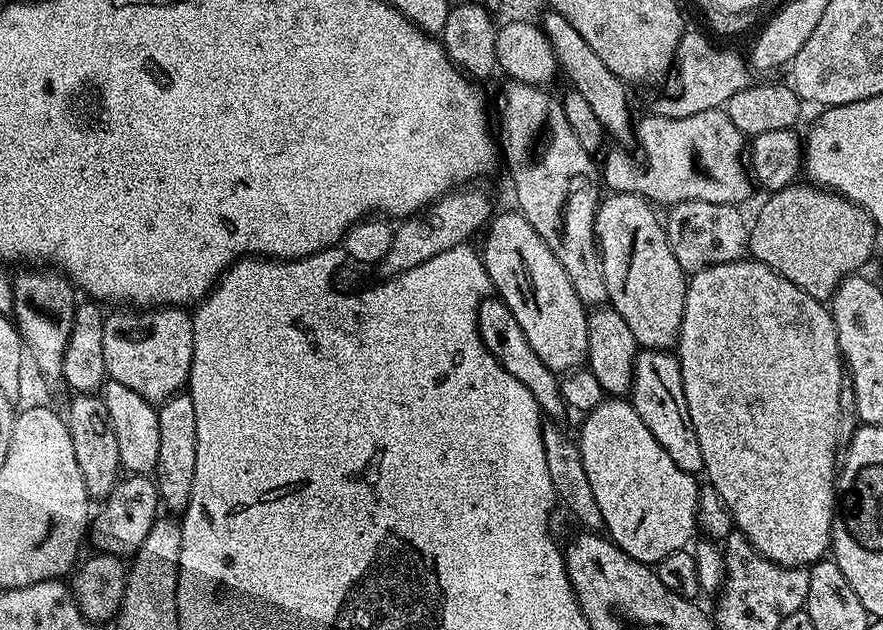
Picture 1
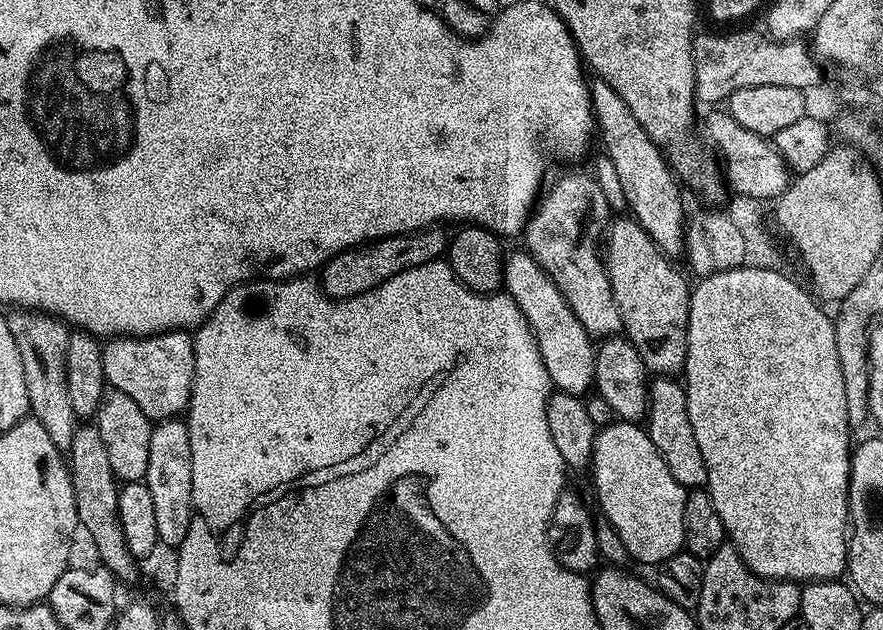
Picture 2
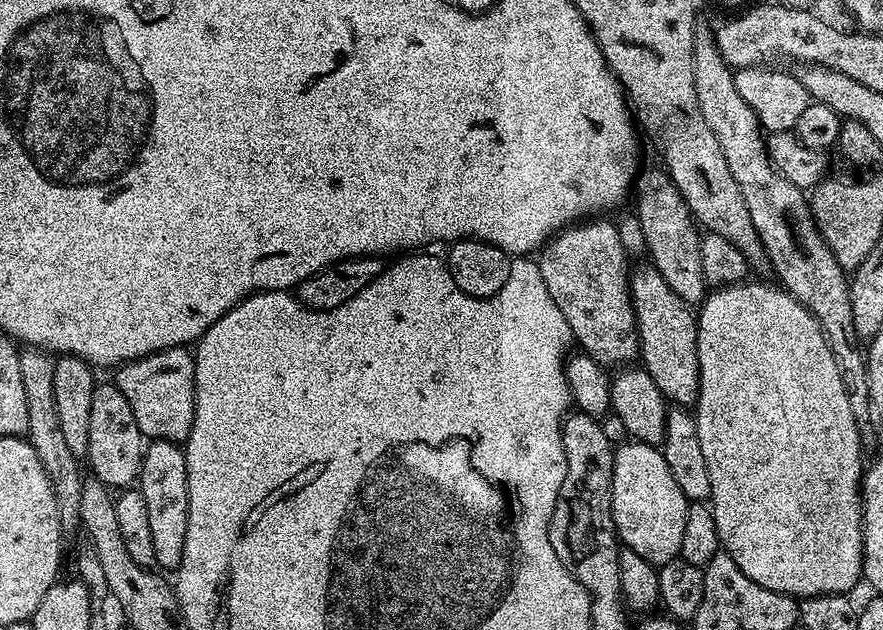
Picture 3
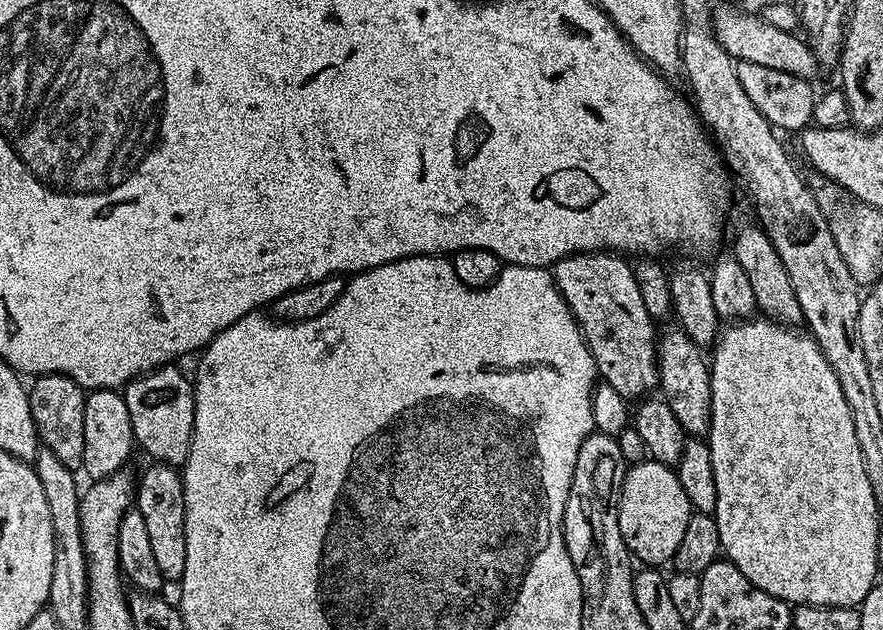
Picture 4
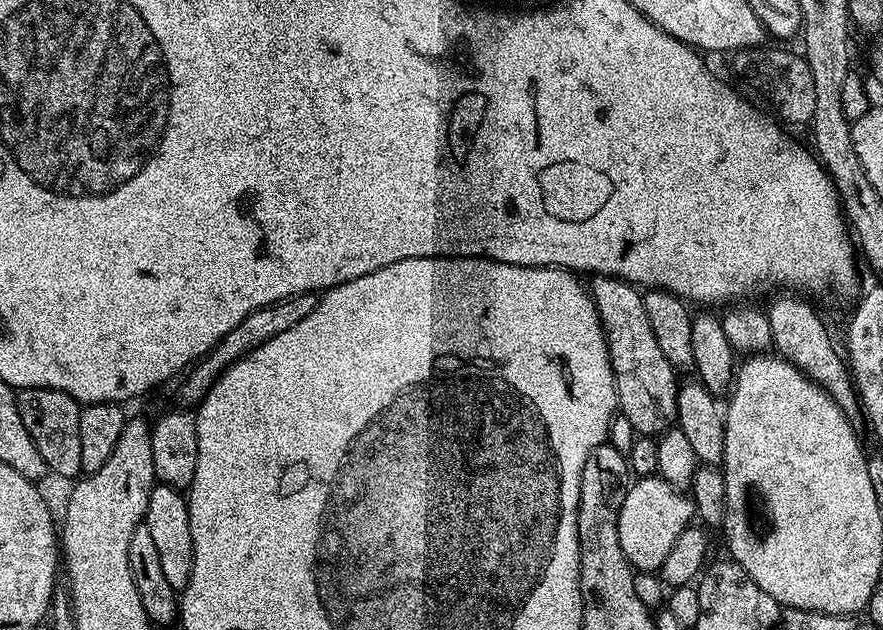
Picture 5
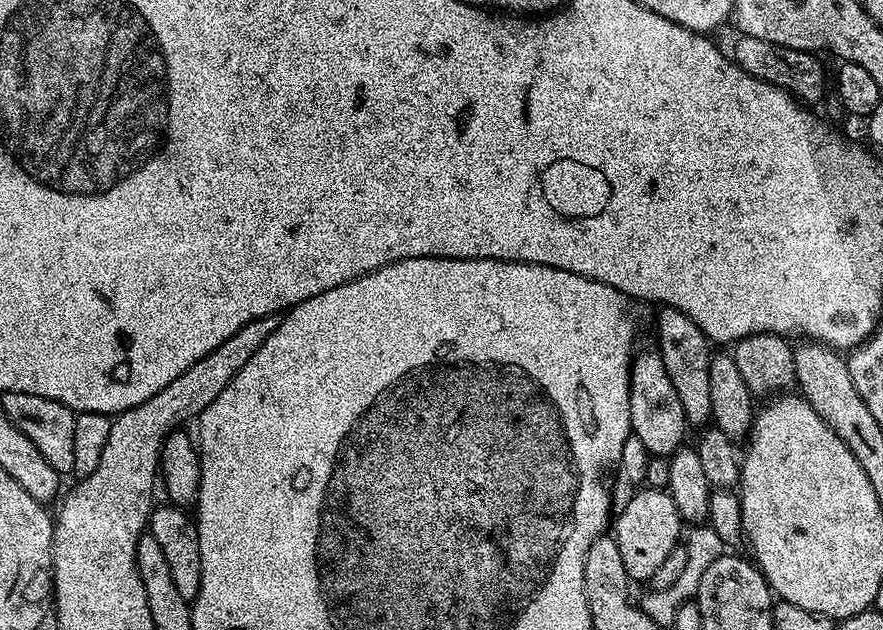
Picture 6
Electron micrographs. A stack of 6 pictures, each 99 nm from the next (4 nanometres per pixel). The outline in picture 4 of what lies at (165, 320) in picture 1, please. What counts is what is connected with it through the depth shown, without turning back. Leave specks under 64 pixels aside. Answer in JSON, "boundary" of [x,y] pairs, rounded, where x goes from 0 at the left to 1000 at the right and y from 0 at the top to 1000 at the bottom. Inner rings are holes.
{"boundary":[[[198,576],[187,578],[174,586],[173,590],[164,590],[162,597],[146,603],[138,617],[138,627],[143,638],[143,651],[147,651],[147,676],[149,678],[151,700],[164,717],[172,724],[173,732],[207,740],[215,721],[215,702],[220,689],[220,644],[222,643],[222,617],[219,605],[208,598],[208,590]]]}

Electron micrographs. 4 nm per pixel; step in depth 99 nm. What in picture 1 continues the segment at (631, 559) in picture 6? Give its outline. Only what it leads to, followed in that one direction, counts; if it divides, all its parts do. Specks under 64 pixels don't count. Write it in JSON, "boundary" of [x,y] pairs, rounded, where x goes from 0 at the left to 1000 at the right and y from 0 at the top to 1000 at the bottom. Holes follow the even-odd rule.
{"boundary":[[[686,632],[660,667],[655,690],[659,740],[664,740],[664,759],[668,759],[693,862],[713,886],[735,898],[742,898],[754,879],[763,879],[763,873],[778,871],[785,862],[784,849],[790,844],[789,757],[763,740],[759,721],[745,708],[745,695],[736,689],[732,670],[723,663],[710,633]]]}

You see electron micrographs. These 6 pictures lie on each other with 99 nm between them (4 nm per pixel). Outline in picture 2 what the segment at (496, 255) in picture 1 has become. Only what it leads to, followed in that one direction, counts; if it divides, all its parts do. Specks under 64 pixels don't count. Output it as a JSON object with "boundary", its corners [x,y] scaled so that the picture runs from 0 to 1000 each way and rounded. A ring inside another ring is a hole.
{"boundary":[[[589,397],[570,414],[570,456],[582,473],[602,519],[602,533],[614,562],[624,614],[641,625],[660,630],[675,606],[673,540],[659,517],[659,511],[650,505],[650,492],[646,492],[636,460],[632,460],[632,454],[625,446],[625,438],[618,435],[616,424],[598,398]]]}

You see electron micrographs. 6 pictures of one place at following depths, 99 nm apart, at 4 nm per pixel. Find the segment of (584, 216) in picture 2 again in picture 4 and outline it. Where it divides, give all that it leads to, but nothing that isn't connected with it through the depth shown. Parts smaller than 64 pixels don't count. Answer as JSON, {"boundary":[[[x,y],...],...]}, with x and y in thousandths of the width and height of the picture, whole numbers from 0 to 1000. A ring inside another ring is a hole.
{"boundary":[[[693,397],[651,400],[648,406],[638,406],[631,413],[623,430],[625,440],[630,443],[630,452],[641,486],[650,498],[657,527],[661,532],[661,540],[675,576],[678,602],[685,610],[695,613],[700,625],[704,625],[708,635],[716,638],[742,624],[747,608],[747,589],[743,579],[745,521],[742,521],[744,516],[733,497],[730,481],[727,479],[726,462],[716,433],[717,421],[707,413],[710,411],[706,405]]]}

